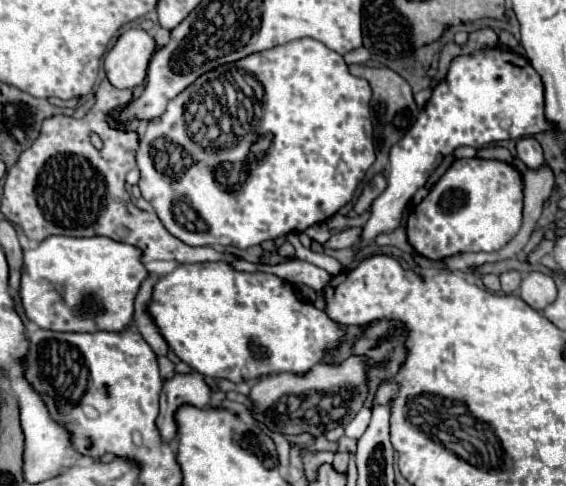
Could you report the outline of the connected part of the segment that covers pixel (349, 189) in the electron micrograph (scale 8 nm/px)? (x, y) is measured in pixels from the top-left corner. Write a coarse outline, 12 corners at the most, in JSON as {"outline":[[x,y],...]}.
{"outline":[[321,41],[237,61],[265,117],[206,151],[149,121],[139,189],[187,245],[327,221],[375,161],[372,89]]}

